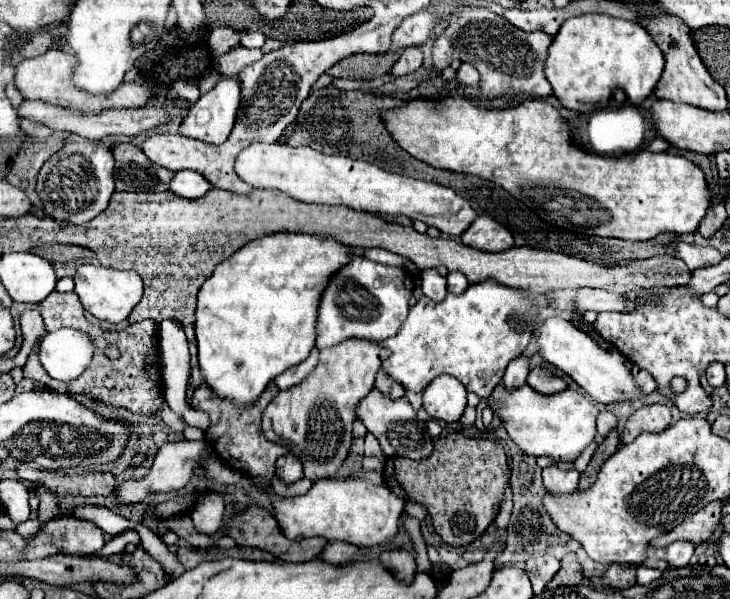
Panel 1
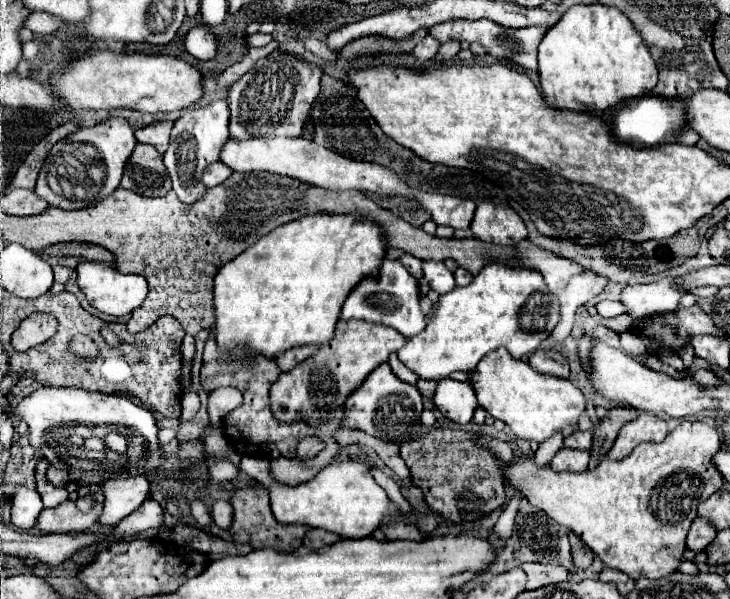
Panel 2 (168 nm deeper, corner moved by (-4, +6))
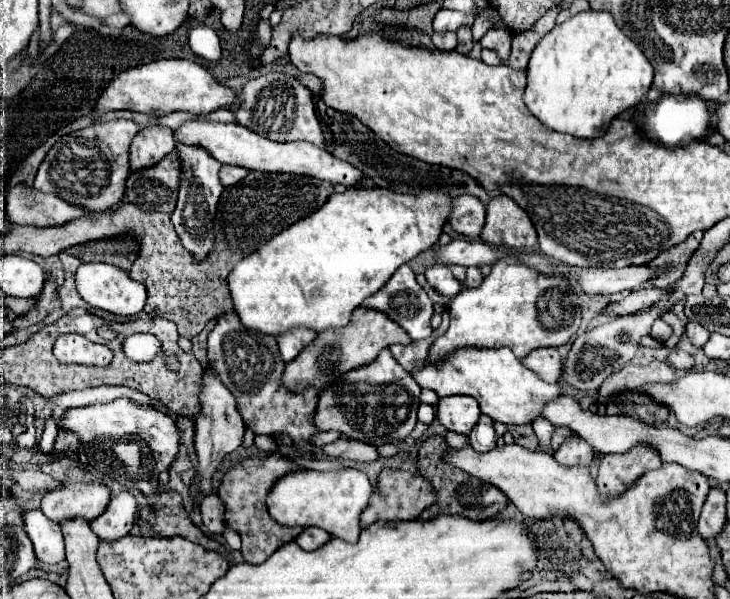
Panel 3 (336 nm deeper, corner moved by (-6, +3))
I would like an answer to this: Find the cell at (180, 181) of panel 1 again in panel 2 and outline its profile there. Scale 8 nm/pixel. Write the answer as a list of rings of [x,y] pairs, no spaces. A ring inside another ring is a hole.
[[[214,162],[210,164],[206,170],[204,170],[204,176],[202,176],[202,182],[206,188],[214,188],[218,184],[222,184],[234,170],[228,168],[224,162]]]

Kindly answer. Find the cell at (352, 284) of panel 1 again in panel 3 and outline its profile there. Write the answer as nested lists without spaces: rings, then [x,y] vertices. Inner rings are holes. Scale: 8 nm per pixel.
[[[402,265],[396,269],[396,273],[388,279],[388,283],[374,295],[366,297],[362,301],[362,307],[368,307],[368,309],[376,309],[384,315],[388,315],[394,323],[398,323],[414,341],[418,339],[426,339],[432,335],[432,327],[430,327],[430,317],[434,313],[432,309],[432,301],[430,297],[426,295],[426,291],[416,283],[416,277],[414,277],[414,271],[410,269],[410,265]]]

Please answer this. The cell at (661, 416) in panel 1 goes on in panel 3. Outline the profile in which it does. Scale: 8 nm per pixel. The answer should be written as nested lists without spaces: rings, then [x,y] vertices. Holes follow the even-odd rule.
[[[636,443],[626,453],[608,453],[600,459],[598,469],[598,491],[602,495],[618,495],[628,485],[632,485],[644,471],[658,469],[662,459],[658,459],[658,451],[654,447],[646,447],[644,443]]]

